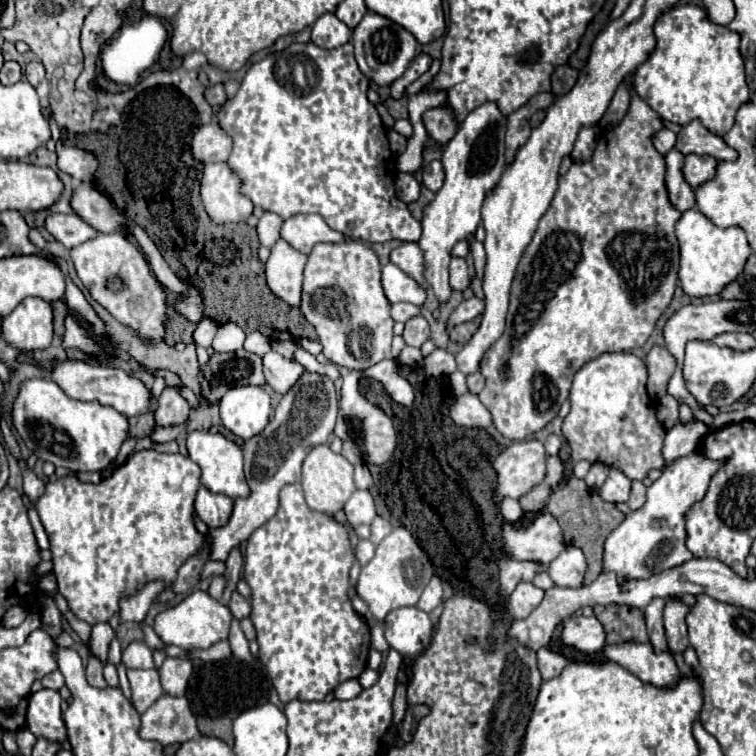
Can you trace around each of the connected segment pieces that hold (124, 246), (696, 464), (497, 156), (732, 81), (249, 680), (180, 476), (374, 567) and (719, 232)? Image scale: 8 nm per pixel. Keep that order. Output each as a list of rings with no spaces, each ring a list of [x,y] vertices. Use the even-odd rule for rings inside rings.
[[[119,232],[97,234],[93,240],[73,248],[71,260],[91,298],[109,310],[113,318],[131,328],[143,342],[163,340],[167,324],[167,290],[155,278],[143,252],[135,244]]]
[[[697,450],[663,468],[661,478],[647,488],[647,502],[639,510],[627,514],[623,524],[605,540],[603,572],[615,572],[621,582],[623,578],[649,578],[651,574],[691,560],[693,554],[685,546],[685,512],[689,512],[697,500],[705,498],[709,480],[721,464],[725,464],[725,460],[709,460]]]
[[[485,102],[463,118],[457,134],[445,146],[441,158],[445,168],[445,182],[443,188],[435,194],[435,200],[425,208],[425,216],[421,220],[423,234],[419,238],[419,246],[425,252],[427,262],[425,278],[439,302],[447,302],[451,298],[447,274],[447,266],[451,262],[449,250],[459,240],[465,240],[469,234],[475,232],[481,222],[481,206],[485,202],[485,194],[497,184],[501,172],[505,170],[505,132],[507,116],[495,102]]]
[[[681,4],[681,6],[675,6],[675,8],[671,8],[671,10],[667,10],[667,12],[663,12],[663,14],[659,16],[659,20],[655,22],[655,28],[653,28],[657,44],[655,44],[653,52],[649,52],[647,62],[643,62],[643,64],[635,70],[635,74],[633,74],[633,86],[631,86],[631,88],[633,88],[633,92],[635,92],[641,100],[645,100],[661,118],[665,118],[665,120],[669,120],[669,122],[675,122],[675,124],[679,124],[679,126],[689,124],[691,120],[697,118],[697,120],[701,120],[701,122],[705,124],[705,128],[709,128],[713,134],[723,136],[727,130],[731,130],[731,126],[733,126],[733,122],[735,122],[735,112],[737,112],[737,108],[749,100],[749,88],[747,88],[747,84],[745,84],[745,70],[743,70],[743,58],[741,58],[741,54],[739,54],[739,36],[737,36],[737,32],[731,32],[731,30],[725,28],[725,26],[717,26],[717,24],[709,22],[707,16],[705,16],[705,20],[703,20],[703,14],[705,14],[705,10],[699,8],[699,6]]]
[[[227,658],[221,662],[205,662],[203,666],[195,668],[191,680],[187,698],[191,702],[191,708],[197,716],[199,732],[203,736],[217,736],[225,744],[233,746],[233,734],[231,724],[239,716],[243,708],[253,708],[269,698],[269,678],[265,668],[259,662],[241,662],[237,658]]]
[[[139,450],[131,454],[111,476],[99,484],[81,482],[75,474],[67,474],[57,482],[47,484],[45,494],[35,502],[39,518],[49,536],[53,554],[53,572],[57,578],[59,592],[65,596],[69,608],[79,620],[87,624],[109,622],[111,616],[119,614],[121,598],[137,594],[149,582],[163,582],[165,588],[159,592],[157,602],[167,604],[173,600],[173,582],[177,570],[205,546],[205,534],[193,524],[193,500],[201,486],[199,466],[183,454],[159,454],[155,450]]]
[[[395,528],[375,550],[373,560],[361,568],[357,582],[357,596],[365,600],[373,618],[383,622],[385,616],[401,606],[415,606],[423,588],[429,584],[433,576],[431,562],[425,558],[423,550],[413,540],[407,528]]]
[[[697,208],[683,212],[679,222],[675,224],[675,234],[681,250],[679,280],[685,294],[691,298],[721,294],[721,290],[743,272],[743,266],[751,256],[747,236],[741,228],[719,228],[711,220],[707,220]]]

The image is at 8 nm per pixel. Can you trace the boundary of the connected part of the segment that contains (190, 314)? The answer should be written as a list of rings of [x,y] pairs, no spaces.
[[[189,286],[189,296],[181,296],[181,300],[175,304],[175,310],[183,314],[191,322],[201,320],[201,294],[195,286]]]

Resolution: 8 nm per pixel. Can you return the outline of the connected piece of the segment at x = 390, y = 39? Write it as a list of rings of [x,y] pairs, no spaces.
[[[367,12],[353,30],[353,46],[359,70],[379,86],[393,84],[407,70],[409,62],[417,52],[417,40],[413,38],[413,34],[409,34],[403,26],[395,24],[393,20],[375,12]]]

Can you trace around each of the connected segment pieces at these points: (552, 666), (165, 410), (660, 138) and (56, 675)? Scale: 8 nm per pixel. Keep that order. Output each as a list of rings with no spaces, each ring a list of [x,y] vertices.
[[[541,648],[541,650],[537,650],[537,664],[539,664],[539,672],[541,672],[543,680],[551,680],[563,672],[567,660],[565,660],[565,656],[551,652],[549,648]]]
[[[167,386],[159,400],[157,400],[157,410],[155,410],[155,424],[159,426],[171,426],[185,422],[191,412],[189,402],[181,396],[181,386]]]
[[[661,128],[659,132],[657,132],[657,152],[661,152],[661,154],[667,154],[671,148],[675,146],[675,134],[671,132],[671,130],[667,130],[667,128]]]
[[[57,670],[57,672],[51,672],[49,676],[45,676],[43,680],[41,680],[41,684],[45,686],[45,688],[53,688],[53,690],[59,690],[63,684],[65,684],[65,678],[61,676],[61,672]]]

